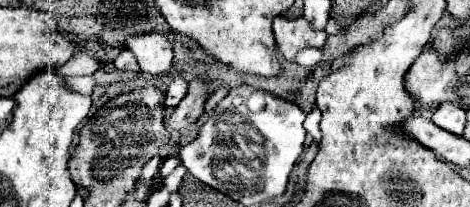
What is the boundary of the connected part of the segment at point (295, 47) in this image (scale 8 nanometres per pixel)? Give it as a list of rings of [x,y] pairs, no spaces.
[[[282,18],[274,20],[274,38],[284,58],[293,62],[297,53],[304,48],[322,48],[326,44],[328,34],[324,30],[312,30],[312,26],[304,18]]]

